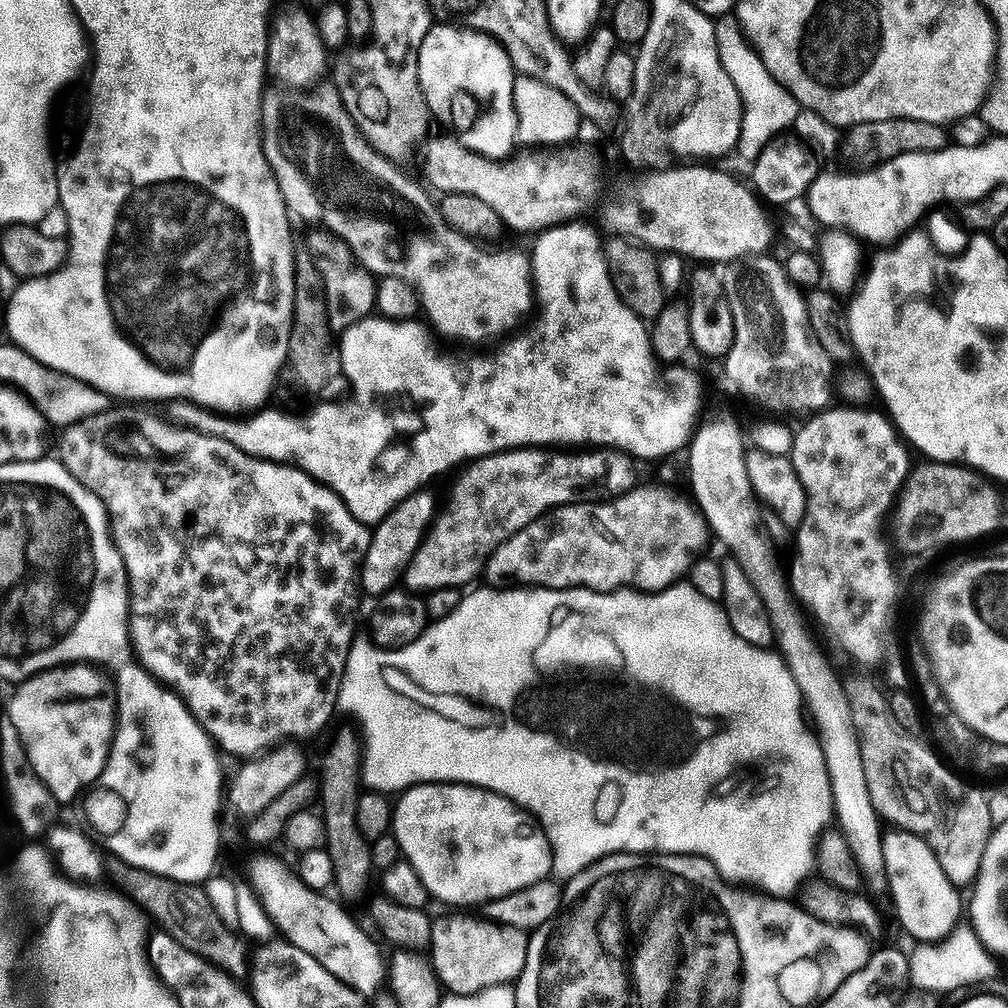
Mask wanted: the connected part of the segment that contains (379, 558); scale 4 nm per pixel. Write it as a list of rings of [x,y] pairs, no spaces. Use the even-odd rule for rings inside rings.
[[[421,490],[398,502],[398,506],[394,506],[394,510],[371,529],[370,546],[364,555],[364,565],[360,567],[360,587],[367,595],[369,592],[372,598],[379,598],[401,583],[404,571],[423,542],[424,533],[437,511],[438,500],[436,504],[428,490]]]

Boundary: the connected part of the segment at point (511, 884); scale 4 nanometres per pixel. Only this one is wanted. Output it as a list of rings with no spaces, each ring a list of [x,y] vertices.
[[[416,784],[412,788],[406,788],[399,793],[392,809],[392,827],[390,832],[400,844],[403,859],[418,870],[418,878],[426,886],[429,897],[445,900],[448,904],[477,904],[483,906],[489,900],[497,900],[506,894],[514,894],[514,890],[522,890],[522,886],[530,886],[539,880],[549,879],[552,872],[552,847],[548,844],[548,836],[540,829],[540,822],[528,809],[515,804],[508,796],[500,792],[492,792],[489,788],[476,788],[472,784]]]

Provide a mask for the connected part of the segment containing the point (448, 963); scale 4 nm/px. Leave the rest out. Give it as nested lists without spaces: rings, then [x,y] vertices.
[[[437,915],[432,922],[432,968],[453,996],[469,996],[499,984],[511,985],[526,962],[529,933],[525,929],[477,916]]]

